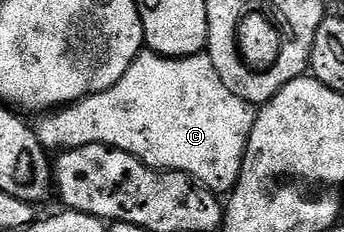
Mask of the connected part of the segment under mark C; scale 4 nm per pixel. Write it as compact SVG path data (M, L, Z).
M143 51L130 62L128 71L124 71L124 75L115 85L108 87L103 93L92 93L89 97L84 97L77 103L71 103L65 107L58 107L53 111L43 112L41 116L39 116L42 118L36 123L33 122L32 128L34 134L38 136L38 141L42 144L42 148L47 151L79 149L85 145L107 145L113 149L124 151L136 159L140 159L146 165L150 165L154 169L173 171L175 173L187 173L187 175L193 177L198 184L209 189L211 193L215 195L226 195L229 194L234 184L240 179L242 160L246 154L246 144L248 143L250 132L254 126L255 116L255 106L251 105L249 101L245 101L243 97L232 95L232 91L228 91L228 87L224 87L224 79L220 79L220 75L216 71L216 67L212 63L212 59L209 55L199 55L197 57L161 57L159 53Z

